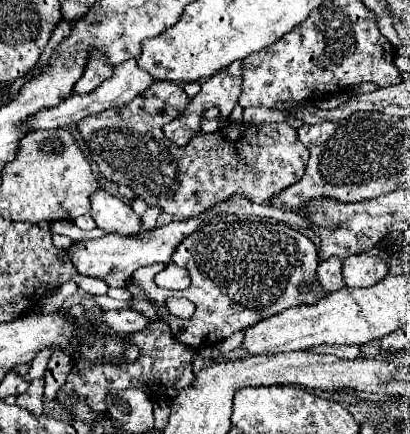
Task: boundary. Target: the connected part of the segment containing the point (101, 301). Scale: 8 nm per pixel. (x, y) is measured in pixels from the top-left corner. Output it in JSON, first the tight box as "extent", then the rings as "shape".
{"extent":[94,295,132,311],"shape":[[[100,295],[94,299],[96,299],[96,305],[102,307],[104,311],[108,311],[108,309],[130,309],[132,307],[130,301],[116,301],[116,299],[110,299],[108,295]]]}

